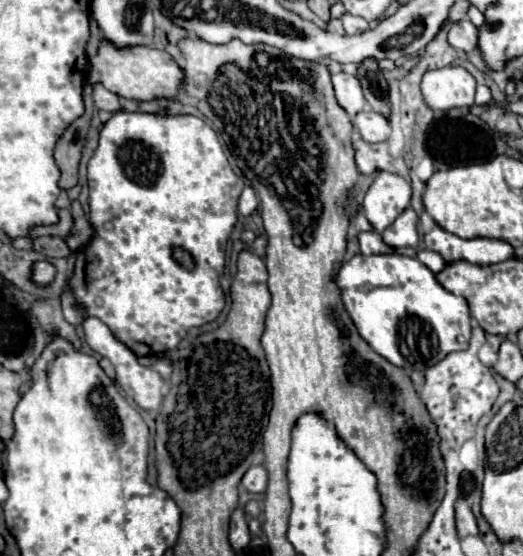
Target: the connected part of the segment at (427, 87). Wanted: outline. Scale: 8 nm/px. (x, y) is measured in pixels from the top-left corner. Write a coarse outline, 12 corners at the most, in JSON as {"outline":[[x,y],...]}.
{"outline":[[460,66],[428,70],[420,82],[432,110],[474,104],[476,80]]}

